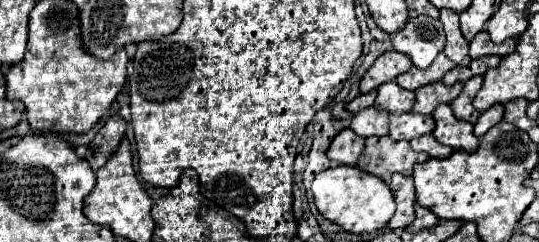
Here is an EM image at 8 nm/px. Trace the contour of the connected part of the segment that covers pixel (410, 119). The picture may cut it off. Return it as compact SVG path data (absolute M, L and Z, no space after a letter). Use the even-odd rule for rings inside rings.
M405 112L405 114L395 114L391 118L391 130L389 136L393 140L411 140L423 134L431 134L433 132L433 118L431 114L413 114L413 112Z

